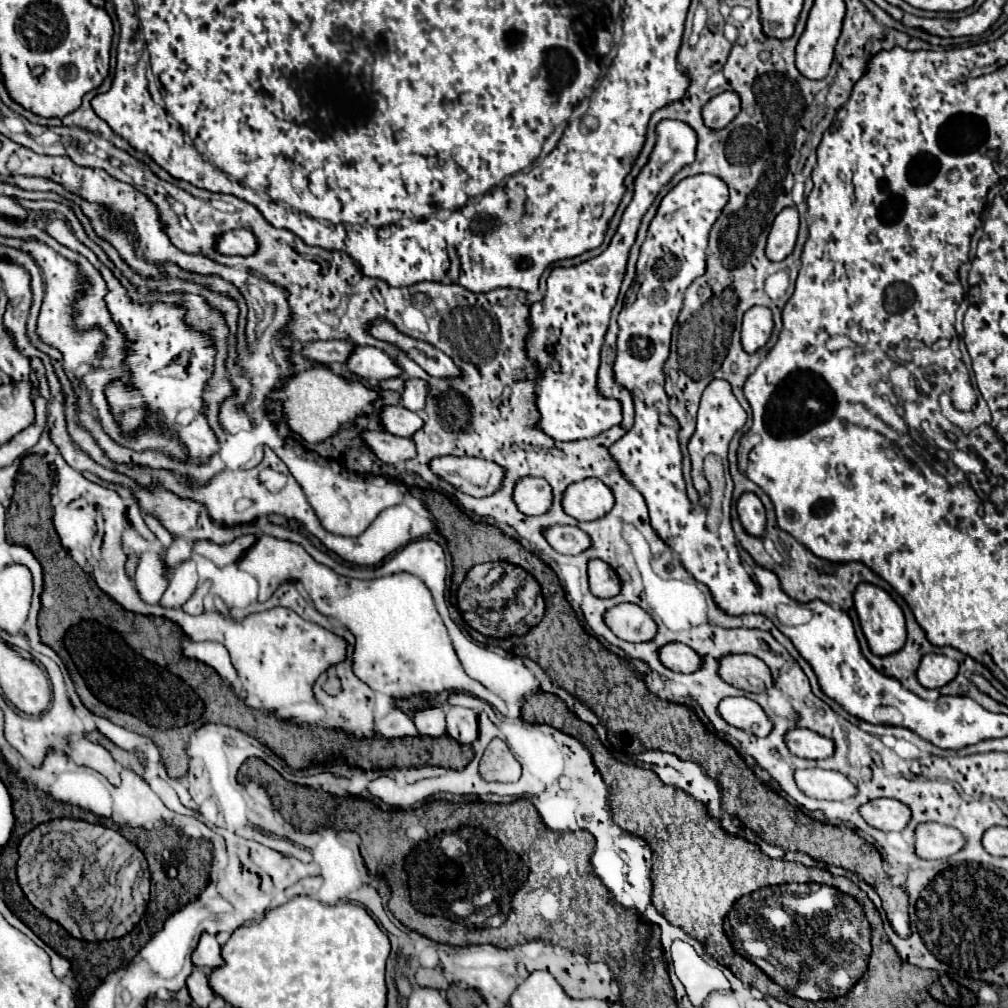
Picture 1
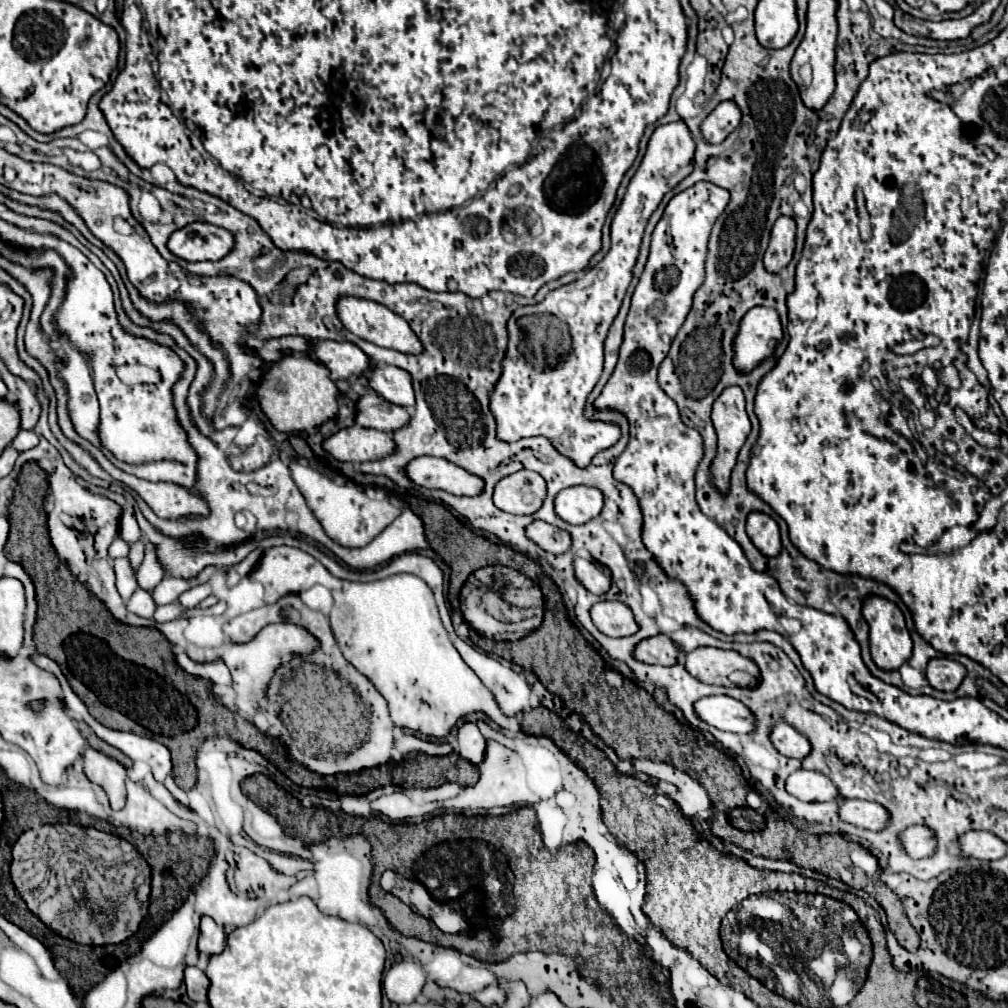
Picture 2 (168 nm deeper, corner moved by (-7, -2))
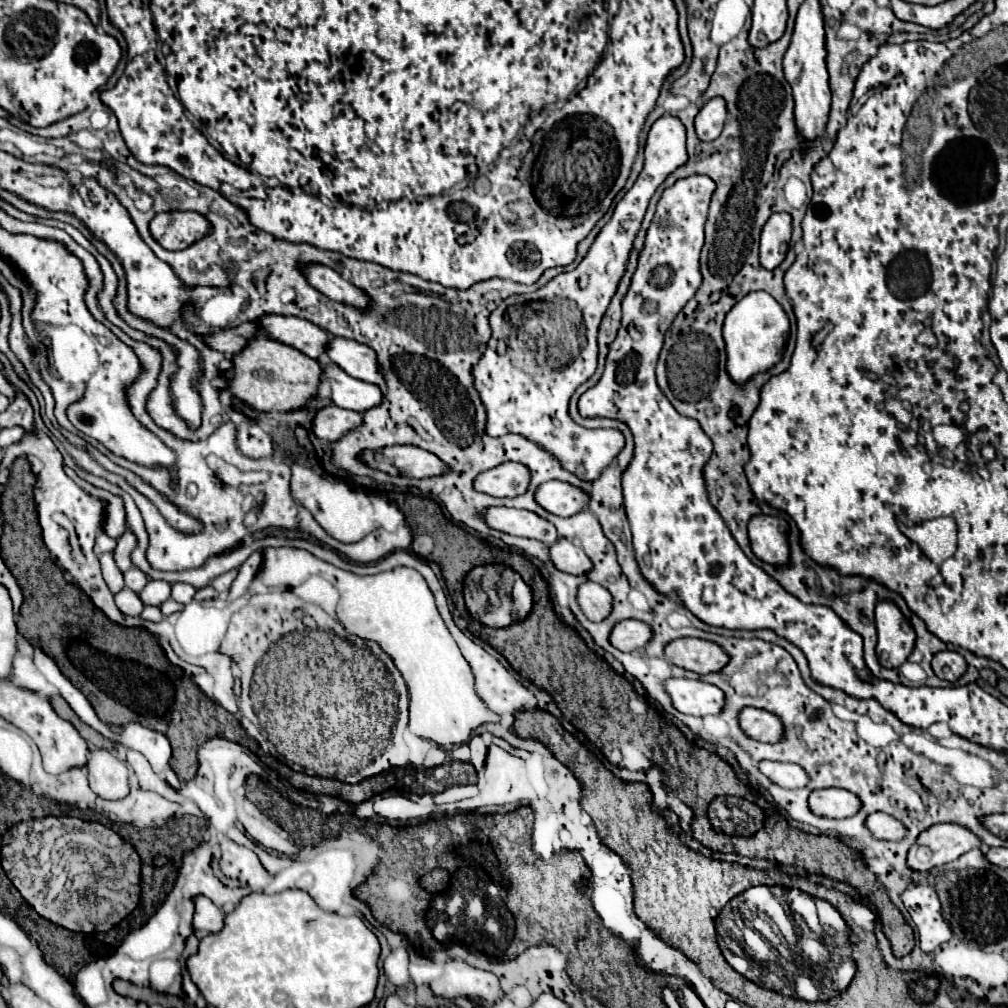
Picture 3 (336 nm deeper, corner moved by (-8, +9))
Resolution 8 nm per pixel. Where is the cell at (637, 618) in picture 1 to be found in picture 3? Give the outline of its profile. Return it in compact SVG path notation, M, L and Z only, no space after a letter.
M585 581L579 585L577 603L587 619L599 621L607 617L607 611L611 611L611 593L593 581Z

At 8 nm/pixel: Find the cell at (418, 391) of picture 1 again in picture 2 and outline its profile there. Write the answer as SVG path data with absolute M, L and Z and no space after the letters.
M374 366L368 372L370 388L384 396L388 402L412 408L416 404L414 388L412 388L412 376L396 366Z

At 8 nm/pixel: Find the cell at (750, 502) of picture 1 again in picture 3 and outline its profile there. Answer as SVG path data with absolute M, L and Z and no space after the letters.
M755 515L749 523L749 539L753 553L771 565L789 563L789 525L781 517Z

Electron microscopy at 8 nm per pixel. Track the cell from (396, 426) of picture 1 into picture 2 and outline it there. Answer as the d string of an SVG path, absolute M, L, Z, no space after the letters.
M368 392L360 398L356 406L356 424L382 430L394 434L396 430L404 428L410 422L410 414L406 408L386 402L380 394Z

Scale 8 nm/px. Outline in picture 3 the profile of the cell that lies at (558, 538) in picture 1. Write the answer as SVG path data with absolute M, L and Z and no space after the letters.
M487 507L479 513L479 517L491 527L501 533L519 535L537 539L545 545L555 543L557 531L551 523L545 519L539 519L539 515L525 511L525 509L509 509L509 507Z

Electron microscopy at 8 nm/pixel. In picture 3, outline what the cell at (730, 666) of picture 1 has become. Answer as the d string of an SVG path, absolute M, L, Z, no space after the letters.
M673 639L665 645L665 655L673 665L699 675L715 673L727 665L727 653L705 639Z

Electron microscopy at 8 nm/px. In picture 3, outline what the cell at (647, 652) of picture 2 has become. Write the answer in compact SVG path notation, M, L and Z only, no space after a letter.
M635 619L619 621L609 633L611 645L625 653L643 647L647 643L647 639L651 639L651 627L647 627L643 621L635 621Z

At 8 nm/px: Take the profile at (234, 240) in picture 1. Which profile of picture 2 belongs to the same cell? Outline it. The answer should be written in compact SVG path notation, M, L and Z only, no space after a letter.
M194 222L170 236L168 248L188 260L222 260L234 250L234 236L226 228L208 222Z

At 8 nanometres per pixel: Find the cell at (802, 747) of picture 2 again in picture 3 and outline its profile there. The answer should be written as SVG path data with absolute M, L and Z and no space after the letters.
M743 707L739 711L739 727L743 733L755 741L775 743L783 737L783 727L775 715L755 707Z

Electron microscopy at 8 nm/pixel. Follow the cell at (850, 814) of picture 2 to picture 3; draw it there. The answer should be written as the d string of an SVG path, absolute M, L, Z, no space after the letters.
M815 789L811 791L807 803L817 817L843 819L859 811L859 799L843 789Z

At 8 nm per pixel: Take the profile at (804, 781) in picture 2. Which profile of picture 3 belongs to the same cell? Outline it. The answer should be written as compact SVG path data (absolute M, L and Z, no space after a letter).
M759 761L759 771L771 779L775 785L785 789L799 789L807 785L807 773L803 767L795 763L773 763L773 761Z

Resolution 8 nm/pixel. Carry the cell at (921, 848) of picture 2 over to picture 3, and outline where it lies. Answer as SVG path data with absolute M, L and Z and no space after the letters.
M871 813L865 819L865 827L871 831L875 839L901 839L907 831L903 831L903 823L891 819L887 813Z

